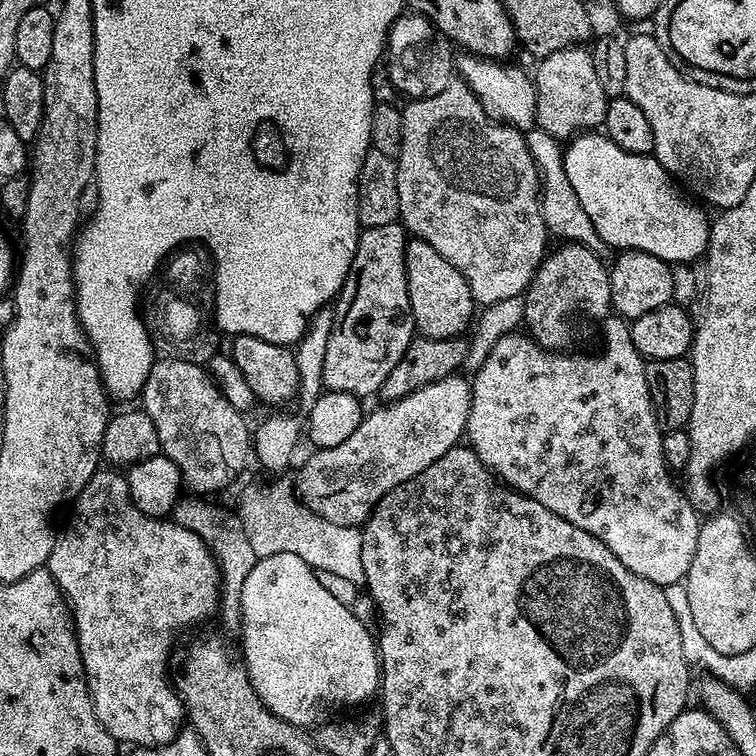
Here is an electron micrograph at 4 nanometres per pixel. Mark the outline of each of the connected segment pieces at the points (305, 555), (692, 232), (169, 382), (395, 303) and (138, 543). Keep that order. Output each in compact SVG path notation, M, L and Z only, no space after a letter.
M286 476L275 477L274 482L250 482L243 486L238 496L236 517L246 531L257 559L271 554L297 554L313 571L331 572L360 584L364 581L362 570L361 531L357 528L337 526L321 515L314 514L294 495L293 481Z
M589 130L575 137L563 149L563 156L566 175L570 178L570 185L574 186L581 208L586 210L586 215L593 222L598 236L608 244L609 249L654 254L654 258L662 258L673 266L691 265L696 262L692 260L698 259L699 256L701 259L707 253L709 217L704 217L699 203L691 204L687 200L689 197L657 162L655 155L630 154L622 150L622 146L614 146L609 136Z
M185 358L157 359L144 383L142 410L150 414L163 455L178 466L185 489L208 494L224 488L250 460L250 424L218 390L211 375L199 363Z
M399 222L361 231L352 265L335 305L336 321L330 334L330 350L326 350L324 363L324 388L327 391L345 392L361 398L375 397L382 382L386 382L390 370L394 370L402 354L406 354L406 346L410 346L413 336L417 335L406 282L406 246L409 239L409 233Z
M97 470L90 478L90 482L86 482L86 486L82 486L82 490L74 497L73 504L76 505L72 508L72 517L69 518L68 525L62 528L57 535L56 545L46 567L67 603L84 667L84 679L88 682L92 709L98 722L121 745L132 744L131 746L136 748L161 748L163 744L169 744L171 740L175 740L186 720L184 701L177 694L173 681L170 679L168 655L172 652L172 643L175 642L176 635L183 628L188 628L191 624L200 624L211 612L213 615L217 611L220 602L220 567L216 565L216 559L213 558L212 552L206 546L206 542L202 538L198 538L198 534L178 526L171 518L148 516L144 512L138 511L128 495L127 479L120 478L120 481L116 481L114 473L104 471Z

